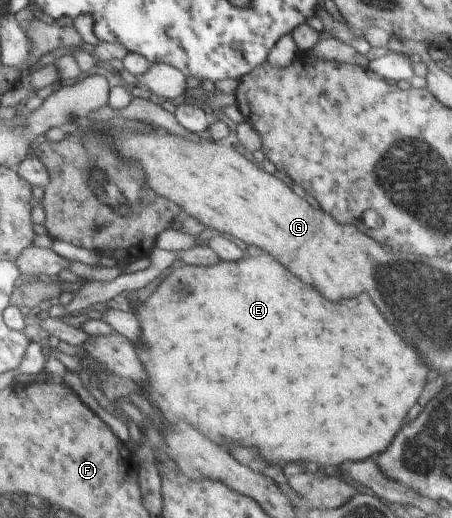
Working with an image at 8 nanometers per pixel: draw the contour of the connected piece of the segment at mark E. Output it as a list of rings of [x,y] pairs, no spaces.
[[[269,253],[246,254],[239,262],[222,260],[219,264],[208,267],[185,264],[173,270],[151,295],[149,294],[142,303],[133,305],[130,310],[137,315],[140,334],[144,334],[145,342],[144,346],[134,344],[148,373],[148,381],[140,385],[142,392],[139,395],[147,398],[148,393],[156,400],[165,416],[164,419],[171,425],[174,423],[191,425],[225,450],[227,448],[222,446],[224,443],[256,448],[269,465],[275,464],[277,468],[291,471],[301,462],[321,462],[326,466],[338,466],[348,461],[364,462],[371,457],[382,455],[383,450],[397,436],[403,418],[407,416],[409,408],[417,402],[417,394],[425,384],[425,370],[423,366],[419,366],[417,354],[405,342],[401,342],[401,338],[393,338],[397,330],[393,330],[393,326],[385,320],[385,316],[377,310],[377,306],[371,302],[367,294],[345,302],[329,302],[313,286],[305,284],[301,278],[281,268]]]

